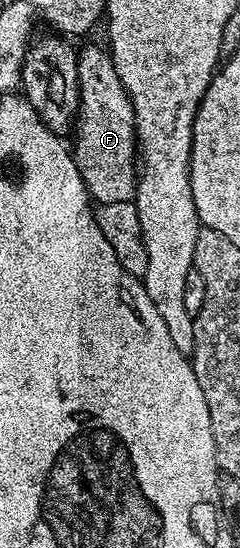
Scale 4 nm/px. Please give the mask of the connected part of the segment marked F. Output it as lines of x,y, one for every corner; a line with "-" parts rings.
88,45
78,53
80,109
74,122
76,166
93,202
122,203
136,196
138,150
132,99
118,79
118,71
107,48

